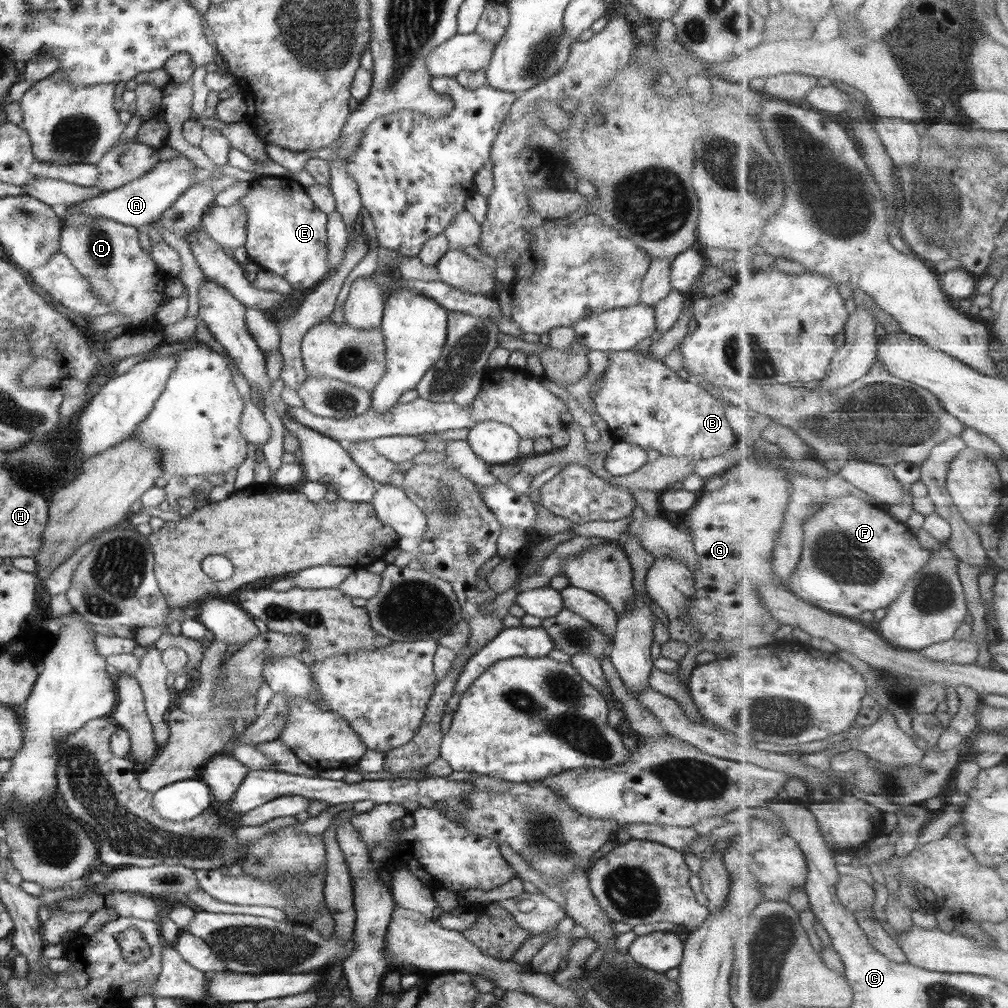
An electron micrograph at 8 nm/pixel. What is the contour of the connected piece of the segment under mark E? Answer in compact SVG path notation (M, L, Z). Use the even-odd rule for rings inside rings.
M258 177L250 183L246 195L238 204L245 212L246 244L251 266L275 272L285 278L296 291L310 291L322 282L329 272L327 214L308 196L304 186L290 177Z

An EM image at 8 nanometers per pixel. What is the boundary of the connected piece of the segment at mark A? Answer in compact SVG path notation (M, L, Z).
M184 155L177 157L157 163L148 174L132 180L125 186L80 202L79 211L87 217L109 218L137 229L142 226L149 228L153 220L160 218L162 213L168 210L183 192L192 187L192 173L196 171L196 166Z

